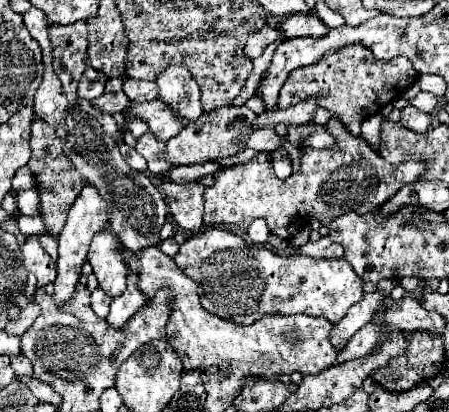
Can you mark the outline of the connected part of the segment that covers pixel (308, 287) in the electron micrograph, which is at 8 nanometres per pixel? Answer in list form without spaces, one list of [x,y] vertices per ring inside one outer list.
[[[206,229],[190,239],[180,247],[174,257],[174,263],[198,283],[200,303],[206,311],[234,321],[240,325],[252,325],[266,315],[290,315],[304,313],[304,315],[322,315],[328,321],[340,321],[346,311],[362,299],[362,279],[354,273],[352,265],[346,259],[312,259],[304,255],[280,255],[266,247],[248,245],[242,237],[224,231],[224,229]]]

